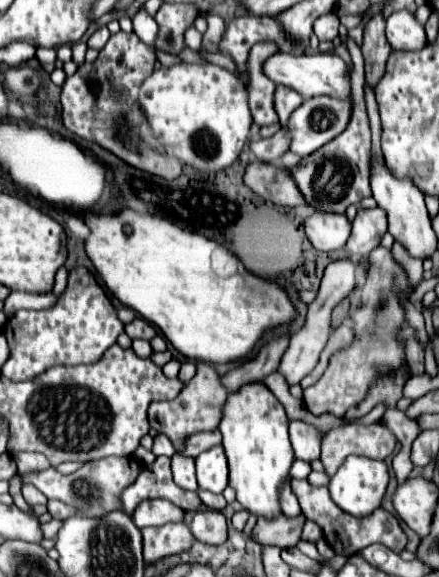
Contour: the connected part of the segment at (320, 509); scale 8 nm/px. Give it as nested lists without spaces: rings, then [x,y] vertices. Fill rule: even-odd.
[[[293,479],[293,481],[291,481],[291,487],[293,487],[293,491],[295,491],[297,499],[299,499],[299,505],[301,505],[303,515],[305,515],[307,519],[315,521],[315,523],[321,527],[325,541],[333,547],[333,551],[335,551],[337,555],[351,557],[351,555],[359,553],[361,549],[365,549],[365,547],[371,545],[371,543],[383,543],[385,547],[389,547],[389,549],[395,551],[395,553],[401,553],[401,551],[405,549],[405,545],[407,545],[407,535],[405,535],[405,531],[401,529],[397,517],[391,515],[389,511],[385,511],[385,509],[375,509],[375,513],[357,519],[357,517],[353,517],[353,515],[341,511],[341,509],[333,503],[333,499],[331,499],[327,487],[313,487],[313,485],[309,485],[309,481],[305,481],[305,479],[303,479],[303,481]]]

